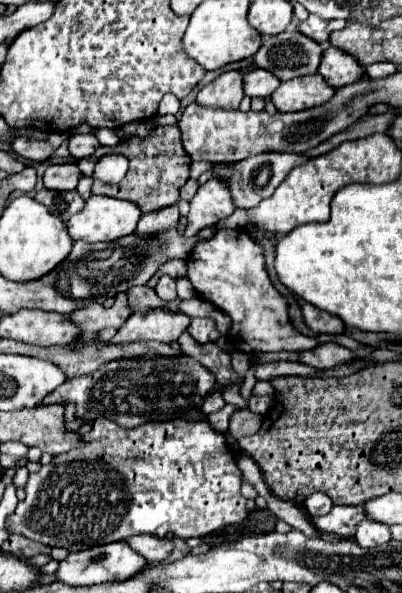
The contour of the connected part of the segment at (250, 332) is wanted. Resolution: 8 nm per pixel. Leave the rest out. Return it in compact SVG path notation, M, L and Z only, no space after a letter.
M219 229L211 239L201 241L187 259L187 279L201 299L213 303L231 317L233 325L229 337L239 351L249 355L267 351L307 351L317 345L313 337L305 337L293 329L287 315L287 301L271 285L265 271L263 249L245 229Z

